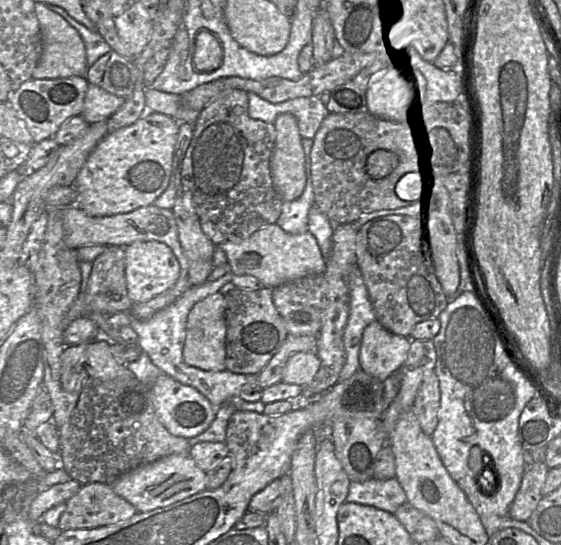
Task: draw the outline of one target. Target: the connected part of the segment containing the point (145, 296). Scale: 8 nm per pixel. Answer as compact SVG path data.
M136 241L124 248L127 294L133 303L145 302L160 295L177 282L180 264L172 250L158 241Z

